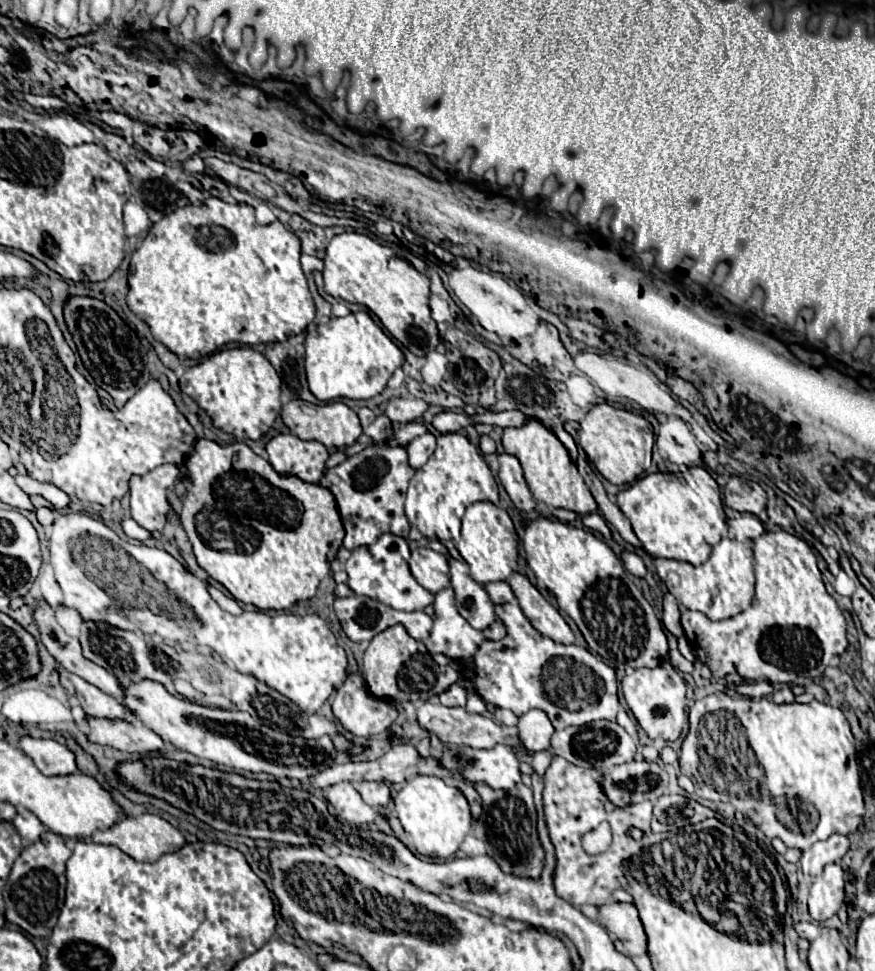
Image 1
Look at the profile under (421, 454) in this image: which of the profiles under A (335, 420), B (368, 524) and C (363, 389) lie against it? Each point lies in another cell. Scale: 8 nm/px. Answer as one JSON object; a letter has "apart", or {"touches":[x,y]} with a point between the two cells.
{"A":"apart","B":{"touches":[408,459]},"C":"apart"}

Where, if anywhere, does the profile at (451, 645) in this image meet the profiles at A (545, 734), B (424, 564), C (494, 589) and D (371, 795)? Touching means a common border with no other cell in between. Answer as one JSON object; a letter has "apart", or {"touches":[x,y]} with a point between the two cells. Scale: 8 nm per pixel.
{"A":"apart","B":{"touches":[442,589]},"C":"apart","D":"apart"}

